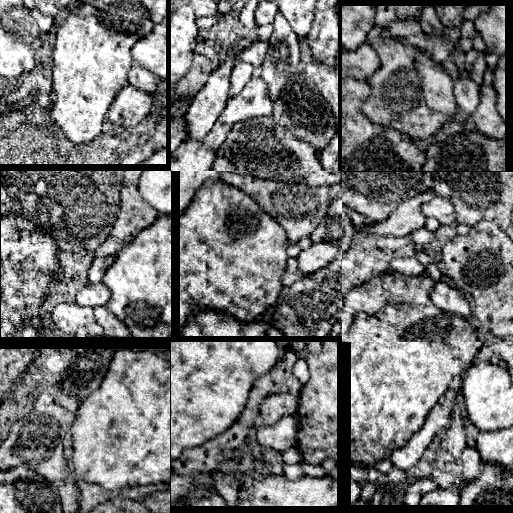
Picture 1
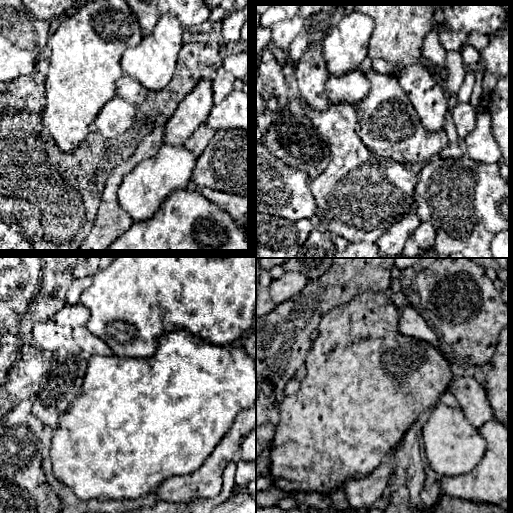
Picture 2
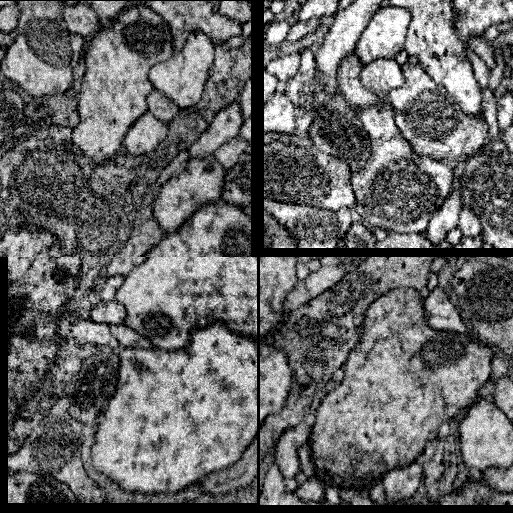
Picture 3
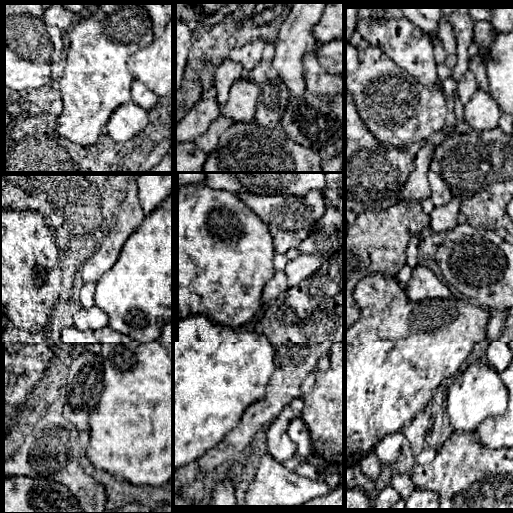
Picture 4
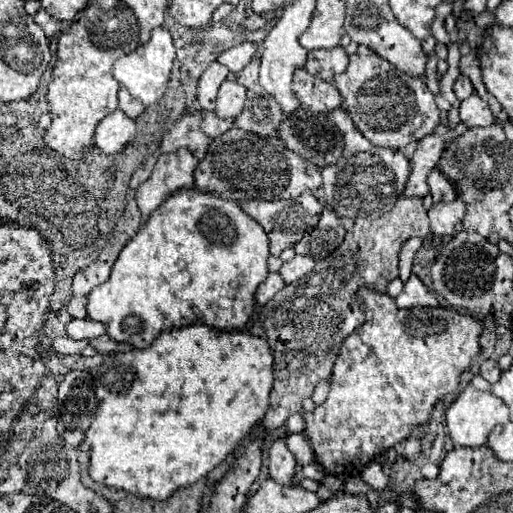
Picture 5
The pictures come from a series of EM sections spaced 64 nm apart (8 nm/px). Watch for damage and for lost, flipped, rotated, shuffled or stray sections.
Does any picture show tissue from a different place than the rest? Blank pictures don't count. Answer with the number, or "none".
none

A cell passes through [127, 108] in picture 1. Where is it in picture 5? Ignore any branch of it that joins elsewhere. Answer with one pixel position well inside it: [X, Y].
[116, 130]

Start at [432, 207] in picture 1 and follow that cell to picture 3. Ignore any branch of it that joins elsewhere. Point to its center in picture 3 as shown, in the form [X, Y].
[470, 224]

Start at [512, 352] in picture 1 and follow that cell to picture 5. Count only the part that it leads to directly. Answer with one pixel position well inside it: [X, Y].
[490, 371]

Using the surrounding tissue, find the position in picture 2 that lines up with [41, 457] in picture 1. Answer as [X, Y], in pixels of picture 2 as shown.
[15, 465]

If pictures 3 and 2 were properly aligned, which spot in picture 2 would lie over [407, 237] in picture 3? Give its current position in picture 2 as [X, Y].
[368, 245]

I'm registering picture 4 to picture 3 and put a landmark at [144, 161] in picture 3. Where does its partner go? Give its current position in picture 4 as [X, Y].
[127, 147]

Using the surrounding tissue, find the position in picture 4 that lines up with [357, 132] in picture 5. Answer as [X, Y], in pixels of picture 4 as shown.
[362, 132]

